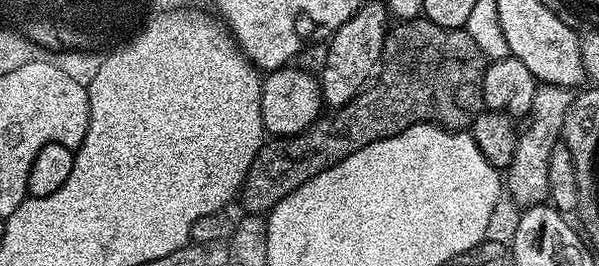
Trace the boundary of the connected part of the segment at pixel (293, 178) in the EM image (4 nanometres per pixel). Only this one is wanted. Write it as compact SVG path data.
M427 19L406 21L389 28L388 36L384 38L384 56L380 59L378 76L374 83L353 99L351 105L343 105L328 115L332 117L325 116L317 120L305 133L296 137L272 139L260 148L248 178L244 180L244 187L238 194L239 204L244 204L243 212L248 215L267 215L279 201L290 195L290 191L302 187L302 183L314 179L314 175L322 175L322 171L334 167L346 159L346 155L354 155L354 151L370 143L398 135L412 125L427 123L442 125L453 131L467 130L482 111L480 85L483 83L485 66L486 61L478 44L474 43L465 28L443 29L438 27L438 23Z

